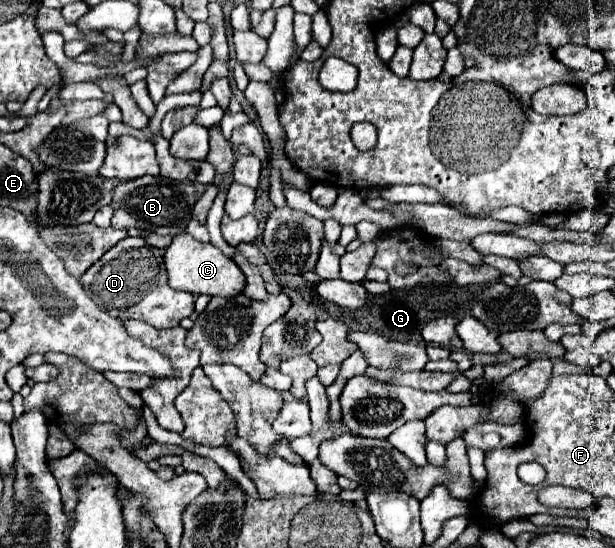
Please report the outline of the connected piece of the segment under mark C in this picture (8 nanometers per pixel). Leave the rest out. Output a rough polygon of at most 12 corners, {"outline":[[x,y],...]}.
{"outline":[[179,234],[165,260],[169,286],[231,298],[243,272],[213,244]]}

